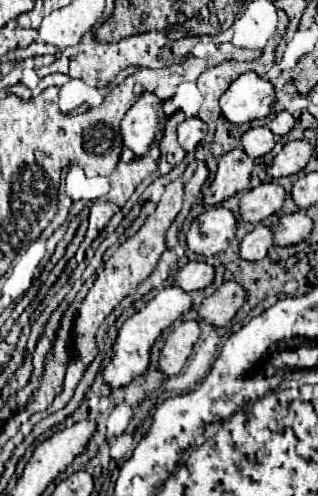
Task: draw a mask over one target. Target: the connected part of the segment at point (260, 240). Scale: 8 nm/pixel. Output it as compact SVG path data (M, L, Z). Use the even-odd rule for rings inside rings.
M257 224L255 230L251 230L239 244L239 254L243 260L255 262L267 256L269 248L273 246L273 232L267 226Z

